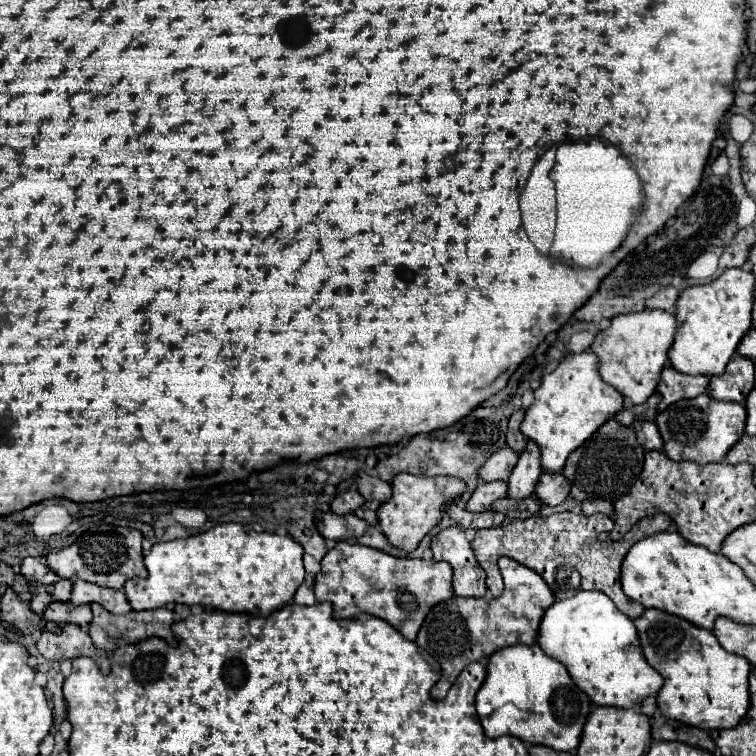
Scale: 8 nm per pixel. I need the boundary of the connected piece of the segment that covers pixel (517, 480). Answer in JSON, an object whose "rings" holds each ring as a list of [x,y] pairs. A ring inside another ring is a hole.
{"rings":[[[528,442],[526,450],[520,454],[514,472],[508,478],[508,496],[514,500],[534,494],[534,484],[542,474],[540,466],[540,448],[534,442]]]}

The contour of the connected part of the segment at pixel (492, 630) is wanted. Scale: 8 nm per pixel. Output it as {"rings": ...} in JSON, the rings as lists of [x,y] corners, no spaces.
{"rings":[[[500,558],[500,572],[504,574],[504,592],[498,598],[458,598],[436,604],[416,638],[416,644],[432,654],[442,666],[442,680],[430,690],[434,700],[444,700],[448,688],[454,684],[458,674],[472,662],[486,662],[496,650],[524,644],[532,646],[538,636],[538,626],[544,612],[554,604],[554,596],[540,574],[514,562],[512,558]]]}

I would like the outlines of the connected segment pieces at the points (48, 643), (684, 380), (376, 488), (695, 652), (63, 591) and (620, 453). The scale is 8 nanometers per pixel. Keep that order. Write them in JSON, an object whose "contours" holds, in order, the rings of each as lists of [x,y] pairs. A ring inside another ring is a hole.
{"contours":[[[[66,624],[60,634],[42,632],[36,646],[38,646],[38,652],[50,662],[60,662],[66,658],[74,660],[80,656],[88,656],[100,666],[102,674],[110,672],[108,654],[102,652],[100,648],[94,648],[90,636],[84,630],[80,630],[76,624]]],[[[664,366],[660,382],[658,382],[658,394],[662,396],[658,404],[658,412],[666,410],[670,404],[684,400],[684,398],[696,398],[698,394],[704,394],[708,388],[706,376],[690,376],[676,372],[672,366]]],[[[358,472],[356,484],[358,484],[358,492],[360,492],[366,500],[386,502],[386,500],[392,496],[392,488],[390,488],[388,482],[382,482],[380,478],[368,476],[366,472]]],[[[650,608],[634,620],[640,646],[646,662],[664,678],[656,700],[658,710],[666,718],[684,724],[716,730],[734,728],[748,712],[748,674],[750,662],[742,656],[726,652],[710,630],[698,628],[692,622],[674,614]]],[[[58,580],[56,584],[48,586],[48,592],[52,594],[54,600],[68,602],[70,600],[70,592],[72,592],[72,582],[70,580]]],[[[608,420],[592,434],[592,438],[588,438],[568,456],[562,474],[572,484],[570,496],[574,500],[582,502],[590,498],[616,502],[626,492],[630,492],[632,484],[638,480],[642,472],[642,464],[644,464],[644,448],[638,444],[634,430],[630,426],[618,424],[616,420]]]]}

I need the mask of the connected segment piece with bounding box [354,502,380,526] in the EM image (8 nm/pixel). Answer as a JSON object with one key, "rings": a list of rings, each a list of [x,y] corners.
{"rings":[[[366,502],[366,504],[364,504],[362,508],[358,508],[354,514],[374,526],[374,524],[378,524],[378,520],[376,520],[376,510],[378,510],[378,506],[380,506],[380,502]]]}

